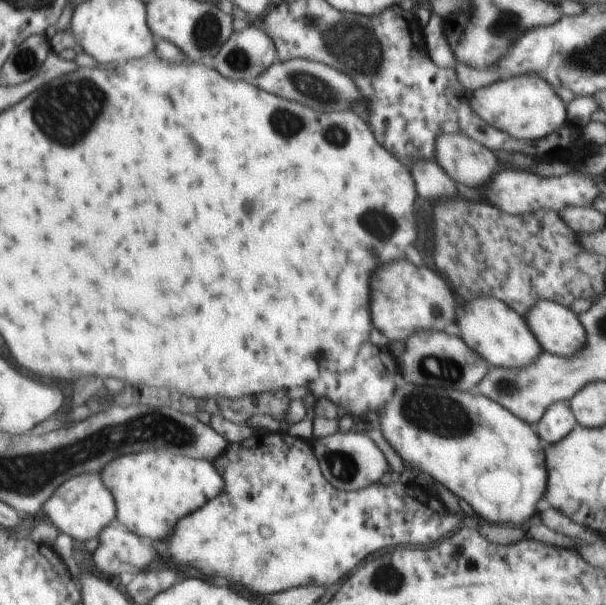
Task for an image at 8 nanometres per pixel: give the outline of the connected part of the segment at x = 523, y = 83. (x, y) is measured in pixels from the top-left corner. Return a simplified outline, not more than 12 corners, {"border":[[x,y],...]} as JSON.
{"border":[[537,74],[478,89],[470,106],[513,139],[565,132],[566,105]]}

